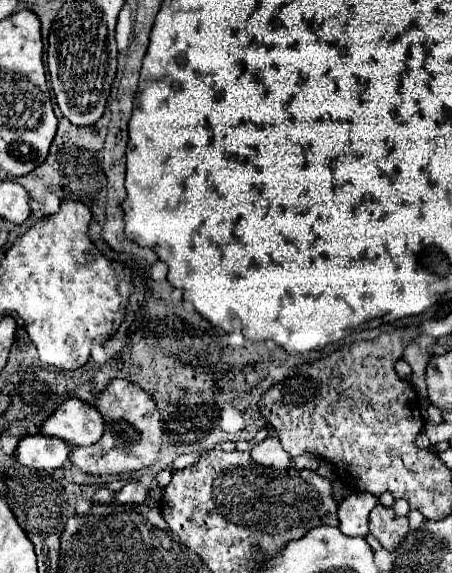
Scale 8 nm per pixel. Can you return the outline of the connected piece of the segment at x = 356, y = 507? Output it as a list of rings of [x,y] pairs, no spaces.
[[[350,496],[338,508],[340,530],[346,536],[366,536],[368,534],[368,514],[376,506],[376,498],[372,496]]]

